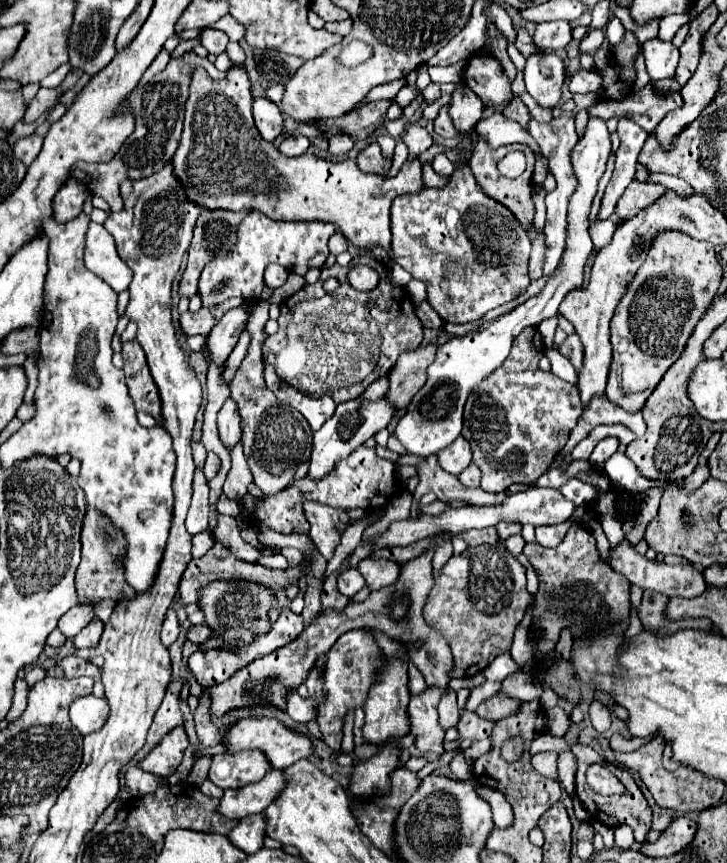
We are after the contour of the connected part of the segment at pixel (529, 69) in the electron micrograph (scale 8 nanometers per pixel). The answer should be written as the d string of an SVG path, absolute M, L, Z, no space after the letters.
M533 53L525 65L525 85L527 93L541 105L543 109L553 109L561 101L561 87L565 81L565 69L559 55Z

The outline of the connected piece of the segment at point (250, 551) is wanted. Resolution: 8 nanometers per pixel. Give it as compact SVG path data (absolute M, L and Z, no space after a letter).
M217 513L217 523L213 527L213 539L225 545L225 549L233 553L235 557L239 557L241 561L255 563L259 559L259 551L241 539L235 519L229 515Z

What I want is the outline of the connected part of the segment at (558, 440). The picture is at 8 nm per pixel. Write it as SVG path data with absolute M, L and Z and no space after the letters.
M537 325L515 337L505 363L469 395L461 435L471 443L473 463L483 471L481 489L505 491L511 483L533 483L565 447L571 429L583 413L579 389L551 371L541 371L537 359L545 351Z

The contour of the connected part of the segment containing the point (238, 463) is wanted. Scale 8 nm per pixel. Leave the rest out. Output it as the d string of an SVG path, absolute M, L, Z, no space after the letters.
M241 443L231 451L231 471L225 479L225 485L223 485L223 493L235 501L239 501L247 491L249 491L249 485L253 483L253 477L251 477L251 471L247 467L247 461L245 461L245 455L243 455L243 449L241 449Z

